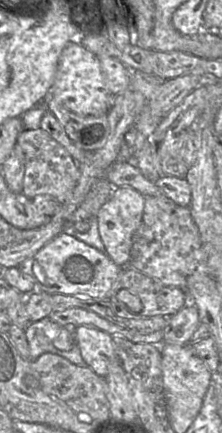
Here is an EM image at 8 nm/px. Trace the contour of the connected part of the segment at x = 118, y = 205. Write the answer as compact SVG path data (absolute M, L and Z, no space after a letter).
M115 187L111 197L96 215L98 232L105 246L105 253L120 267L127 267L129 263L133 240L142 222L145 201L146 196L132 187Z

